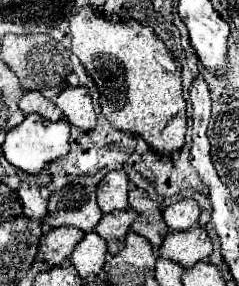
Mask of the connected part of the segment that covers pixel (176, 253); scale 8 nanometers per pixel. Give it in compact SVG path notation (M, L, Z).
M202 226L182 232L170 232L160 252L160 256L180 262L184 268L190 268L196 262L210 258L210 254L212 254L212 240Z

